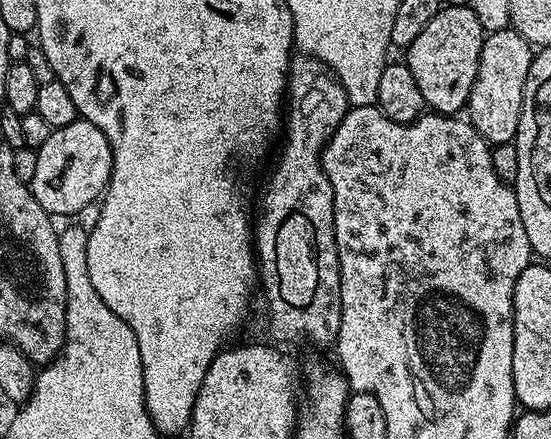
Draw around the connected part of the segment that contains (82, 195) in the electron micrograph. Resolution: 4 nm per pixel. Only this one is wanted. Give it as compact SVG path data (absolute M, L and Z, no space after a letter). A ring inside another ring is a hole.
M83 118L55 128L50 138L36 151L37 172L30 185L48 215L59 218L88 207L107 189L112 176L112 147L100 127Z

